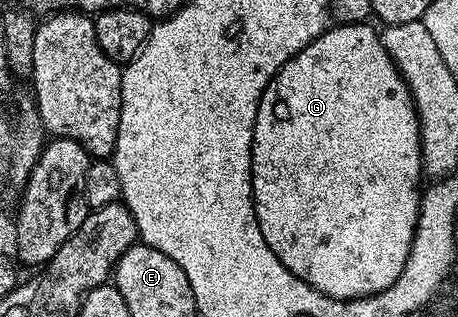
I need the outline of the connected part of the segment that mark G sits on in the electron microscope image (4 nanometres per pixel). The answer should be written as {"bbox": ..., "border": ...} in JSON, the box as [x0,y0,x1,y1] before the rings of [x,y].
{"bbox":[252,22,422,300],"border":[[[368,22],[336,24],[289,56],[260,95],[252,135],[252,205],[256,211],[256,224],[262,230],[266,246],[270,246],[273,256],[279,258],[280,264],[286,266],[288,272],[293,272],[297,280],[306,282],[314,290],[335,300],[373,296],[386,290],[386,286],[394,286],[394,282],[398,282],[398,274],[402,274],[402,266],[406,266],[406,258],[410,258],[410,246],[414,242],[420,213],[422,165],[420,123],[416,117],[416,107],[412,104],[407,82],[400,77],[390,54],[386,54],[386,46],[380,41],[380,32],[370,25]]]}

